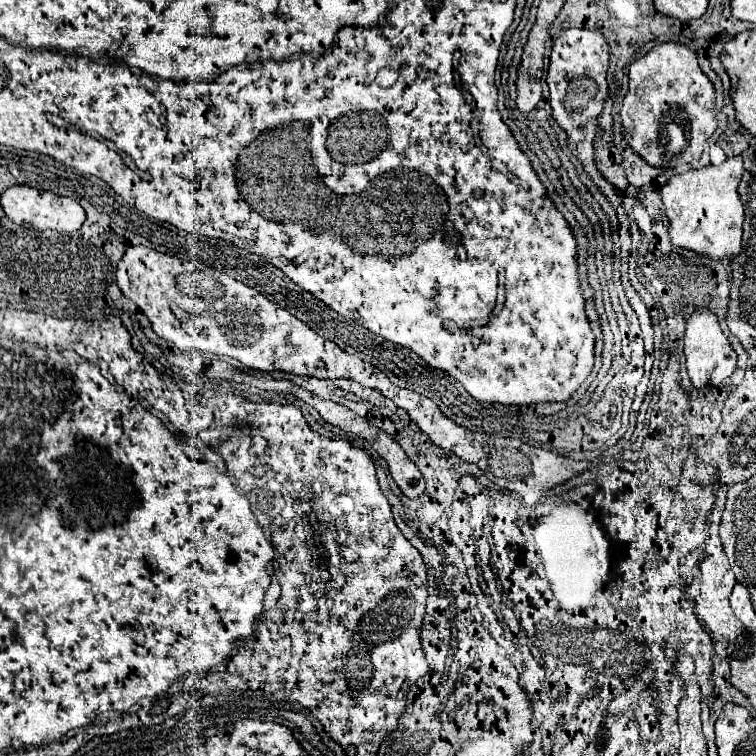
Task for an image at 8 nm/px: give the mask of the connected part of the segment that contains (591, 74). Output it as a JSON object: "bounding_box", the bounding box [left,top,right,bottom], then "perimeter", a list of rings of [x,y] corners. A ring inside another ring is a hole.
{"bounding_box":[547,29,629,227],"perimeter":[[[567,29],[555,41],[549,55],[549,71],[547,71],[547,85],[549,85],[549,103],[551,103],[551,117],[559,123],[559,127],[567,133],[567,143],[573,155],[583,165],[583,171],[589,175],[593,185],[609,199],[613,211],[617,213],[619,227],[629,227],[629,221],[621,207],[621,197],[611,183],[607,183],[595,169],[593,161],[593,139],[597,135],[597,117],[603,109],[607,99],[607,67],[609,67],[609,45],[601,31],[589,29]]]}

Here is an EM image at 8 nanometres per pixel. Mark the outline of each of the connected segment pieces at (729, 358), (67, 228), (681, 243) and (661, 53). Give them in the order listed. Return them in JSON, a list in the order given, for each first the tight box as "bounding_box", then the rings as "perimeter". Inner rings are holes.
[{"bounding_box":[683,311,737,389],"perimeter":[[[711,311],[693,313],[687,319],[685,339],[683,341],[685,341],[683,353],[687,357],[687,373],[691,377],[693,387],[697,387],[697,389],[701,389],[701,387],[715,387],[715,385],[719,385],[723,379],[727,379],[735,371],[737,355],[731,349],[727,337],[723,335],[723,331],[721,331],[721,327],[717,323],[715,313],[711,313]]]},{"bounding_box":[1,185,85,233],"perimeter":[[[27,185],[7,187],[1,195],[1,205],[5,209],[5,215],[13,223],[33,227],[33,229],[41,229],[41,231],[53,229],[53,231],[71,233],[71,231],[81,229],[81,225],[85,223],[85,211],[75,199],[61,197],[61,195],[55,195],[51,191],[43,191],[43,189],[35,189],[35,187],[27,187]]]},{"bounding_box":[659,157,743,261],"perimeter":[[[731,157],[725,159],[719,167],[707,165],[701,169],[691,169],[683,175],[675,175],[665,187],[661,187],[659,195],[665,205],[665,215],[669,219],[667,231],[675,247],[689,249],[715,261],[741,253],[743,205],[737,193],[741,173],[743,159]]]},{"bounding_box":[621,43,717,167],"perimeter":[[[663,43],[651,49],[645,57],[629,67],[629,91],[621,107],[623,121],[623,141],[651,167],[679,167],[693,163],[701,157],[705,143],[715,133],[717,113],[715,113],[715,87],[699,69],[695,53],[681,43]],[[677,135],[679,143],[673,143]]]}]

